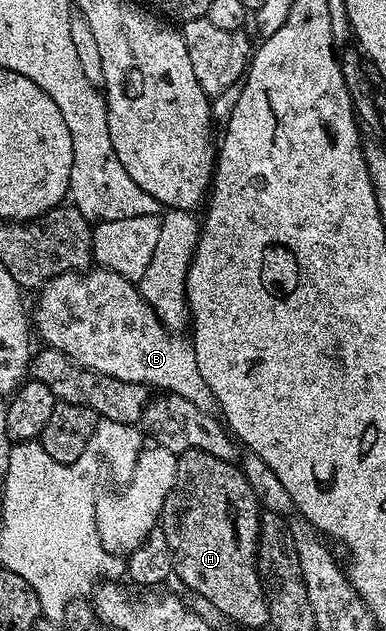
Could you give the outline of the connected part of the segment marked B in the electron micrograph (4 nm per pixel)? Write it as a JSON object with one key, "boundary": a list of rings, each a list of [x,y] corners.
{"boundary":[[[91,267],[85,272],[66,272],[63,276],[52,278],[37,293],[38,305],[32,308],[32,324],[36,336],[45,347],[63,352],[79,368],[88,368],[102,376],[111,376],[124,382],[144,384],[154,390],[180,398],[188,398],[200,406],[200,410],[211,414],[219,411],[218,399],[212,394],[208,382],[200,378],[196,366],[196,354],[193,343],[182,334],[175,334],[167,328],[152,310],[149,302],[138,291],[133,280],[124,278],[107,268]]]}

